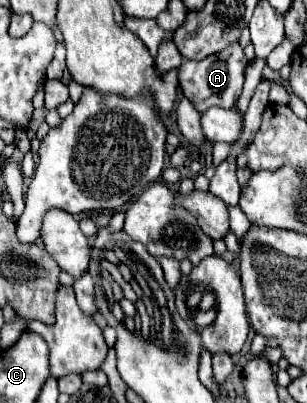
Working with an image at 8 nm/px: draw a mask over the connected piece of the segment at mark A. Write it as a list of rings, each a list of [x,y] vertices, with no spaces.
[[[239,43],[225,47],[219,55],[209,55],[201,61],[183,61],[179,67],[179,85],[183,95],[195,105],[197,111],[205,111],[209,107],[233,107],[241,95],[243,81],[245,81],[245,67],[249,59],[243,55]]]

